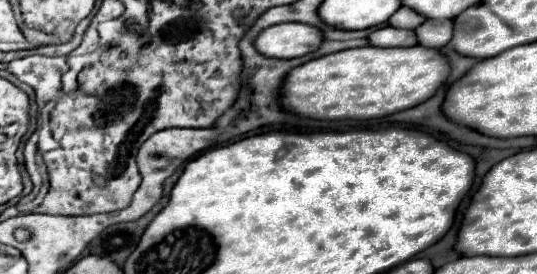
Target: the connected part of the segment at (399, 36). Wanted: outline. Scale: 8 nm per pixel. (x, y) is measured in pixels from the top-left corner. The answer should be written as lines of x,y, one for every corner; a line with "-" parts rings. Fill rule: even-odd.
387,25
387,27
375,29
369,35
369,45
373,47
413,47
417,45
417,37
415,37
415,31
395,29

